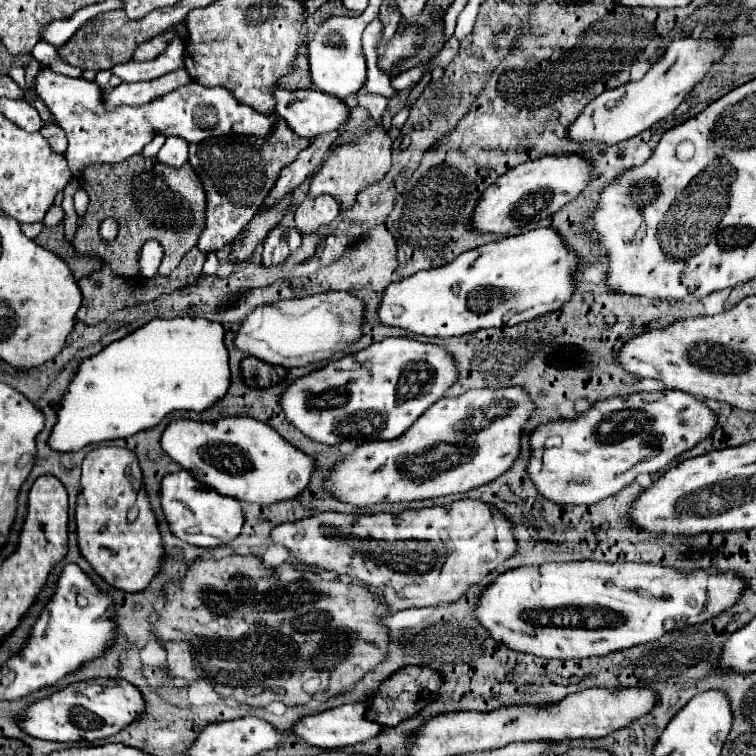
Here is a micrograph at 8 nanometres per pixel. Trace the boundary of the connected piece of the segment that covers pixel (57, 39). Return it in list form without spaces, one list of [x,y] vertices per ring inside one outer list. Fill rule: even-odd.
[[[73,14],[71,18],[63,18],[63,20],[51,20],[47,26],[43,26],[41,32],[41,40],[53,44],[53,46],[63,46],[63,42],[67,42],[67,38],[71,38],[71,34],[75,34],[75,30],[79,30],[79,26],[83,26],[83,22],[87,22],[91,16],[95,14]]]

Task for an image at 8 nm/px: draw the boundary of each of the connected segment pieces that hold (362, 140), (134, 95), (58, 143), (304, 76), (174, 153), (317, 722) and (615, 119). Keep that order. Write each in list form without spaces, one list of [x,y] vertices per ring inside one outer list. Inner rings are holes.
[[[381,122],[371,130],[367,130],[365,134],[361,134],[359,138],[355,138],[353,142],[335,146],[331,154],[325,158],[321,170],[315,174],[307,196],[315,198],[321,194],[331,194],[341,202],[343,208],[349,208],[351,204],[355,204],[355,196],[363,188],[381,180],[387,174],[387,170],[391,168],[391,146],[393,140]]]
[[[179,68],[171,74],[165,74],[161,78],[155,80],[147,80],[147,82],[135,82],[135,84],[119,84],[113,90],[105,92],[105,104],[107,108],[115,108],[115,106],[143,106],[147,102],[151,102],[153,98],[157,98],[159,94],[167,94],[169,90],[177,90],[179,86],[185,86],[187,82],[191,82],[187,70]]]
[[[43,122],[43,126],[41,126],[41,134],[47,138],[47,142],[51,144],[53,152],[57,152],[57,154],[65,154],[65,150],[67,150],[67,136],[63,134],[63,130],[61,130],[57,124]]]
[[[305,46],[299,48],[299,56],[295,58],[295,70],[289,72],[287,76],[279,78],[279,86],[283,86],[285,90],[293,90],[293,88],[307,88],[311,86],[311,78],[309,78],[309,66],[307,66],[307,50]]]
[[[169,136],[165,146],[159,150],[157,158],[171,166],[183,166],[187,162],[187,142],[179,136]]]
[[[355,702],[355,704],[343,704],[319,714],[309,714],[299,718],[291,730],[295,736],[299,736],[305,744],[309,746],[317,746],[323,750],[337,750],[341,746],[351,746],[357,742],[365,742],[369,738],[375,738],[375,734],[379,734],[379,730],[383,730],[383,726],[379,726],[377,722],[367,720],[367,704],[365,702]]]
[[[681,38],[673,40],[665,52],[665,56],[655,62],[649,72],[639,82],[629,82],[625,86],[607,90],[591,100],[577,120],[567,128],[567,138],[571,142],[589,142],[589,144],[605,144],[613,146],[623,140],[629,140],[643,130],[651,128],[655,122],[667,118],[683,98],[693,90],[697,82],[703,80],[705,72],[711,68],[711,62],[723,58],[725,50],[717,40],[701,40],[701,38]]]

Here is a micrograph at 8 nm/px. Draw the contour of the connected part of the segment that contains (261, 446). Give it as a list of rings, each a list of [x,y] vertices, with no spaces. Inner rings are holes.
[[[249,416],[219,418],[215,422],[173,420],[161,434],[161,448],[199,484],[213,488],[223,496],[261,506],[295,498],[295,494],[301,494],[307,488],[309,474],[313,472],[313,462],[307,454],[295,450],[271,430],[271,426]],[[289,474],[295,474],[293,482],[289,480]]]

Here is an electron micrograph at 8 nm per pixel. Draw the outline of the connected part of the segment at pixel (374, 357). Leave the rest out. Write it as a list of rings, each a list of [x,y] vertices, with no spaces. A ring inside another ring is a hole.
[[[387,338],[297,378],[281,392],[287,422],[321,444],[399,438],[455,382],[451,356],[435,344]]]

